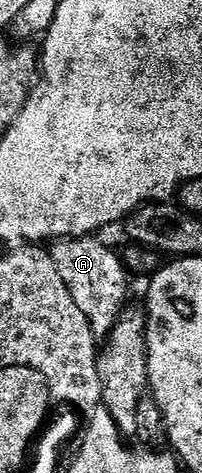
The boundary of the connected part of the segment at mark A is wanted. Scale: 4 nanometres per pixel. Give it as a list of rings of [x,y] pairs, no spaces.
[[[93,235],[66,238],[54,242],[49,250],[72,299],[91,323],[92,333],[99,339],[105,339],[126,306],[127,273],[122,261],[99,240],[101,239]]]

